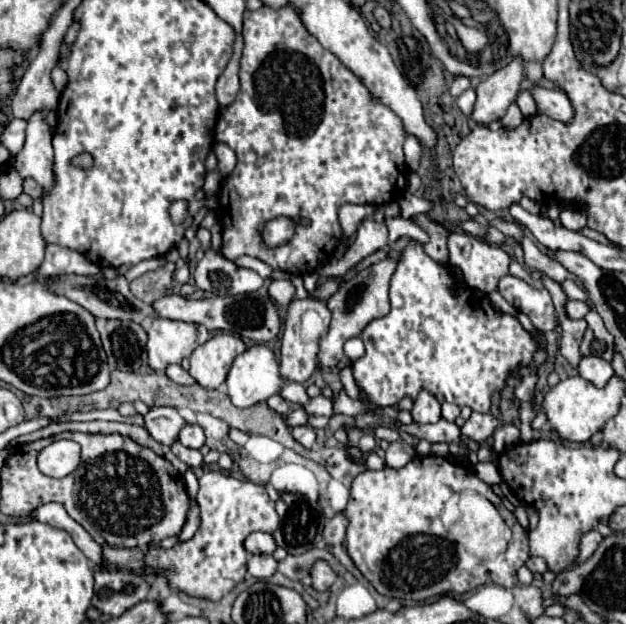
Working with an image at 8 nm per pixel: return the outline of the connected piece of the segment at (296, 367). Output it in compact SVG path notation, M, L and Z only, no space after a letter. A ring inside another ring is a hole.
M305 297L295 299L285 309L285 331L281 339L281 375L287 381L303 383L311 377L317 367L317 353L319 353L319 339L327 333L331 321L331 311L327 309L327 301Z

